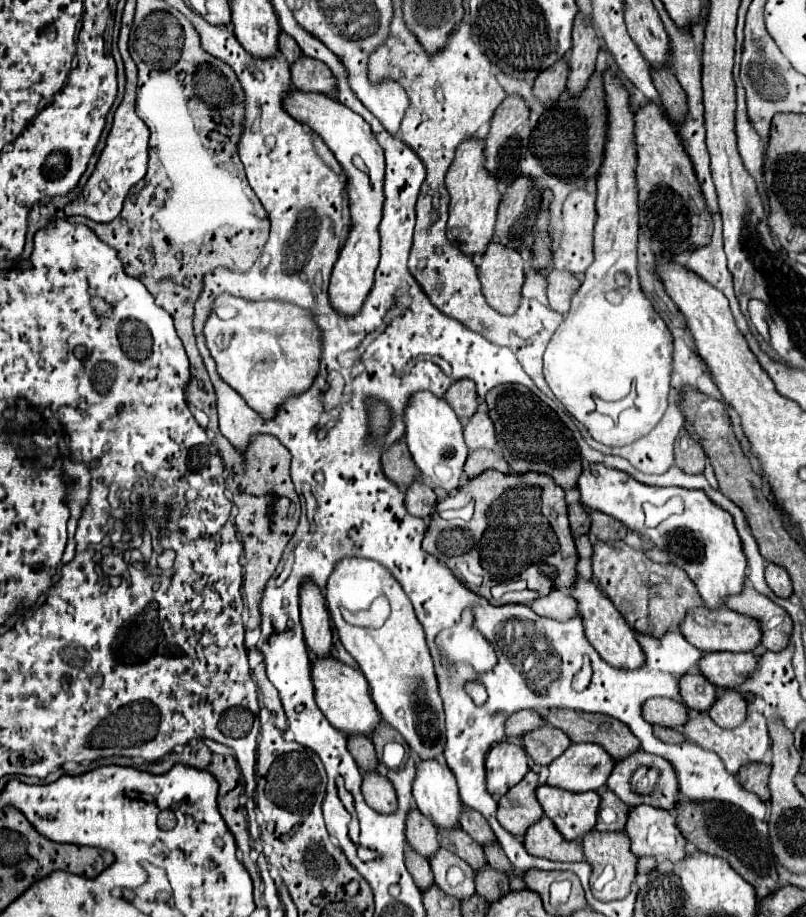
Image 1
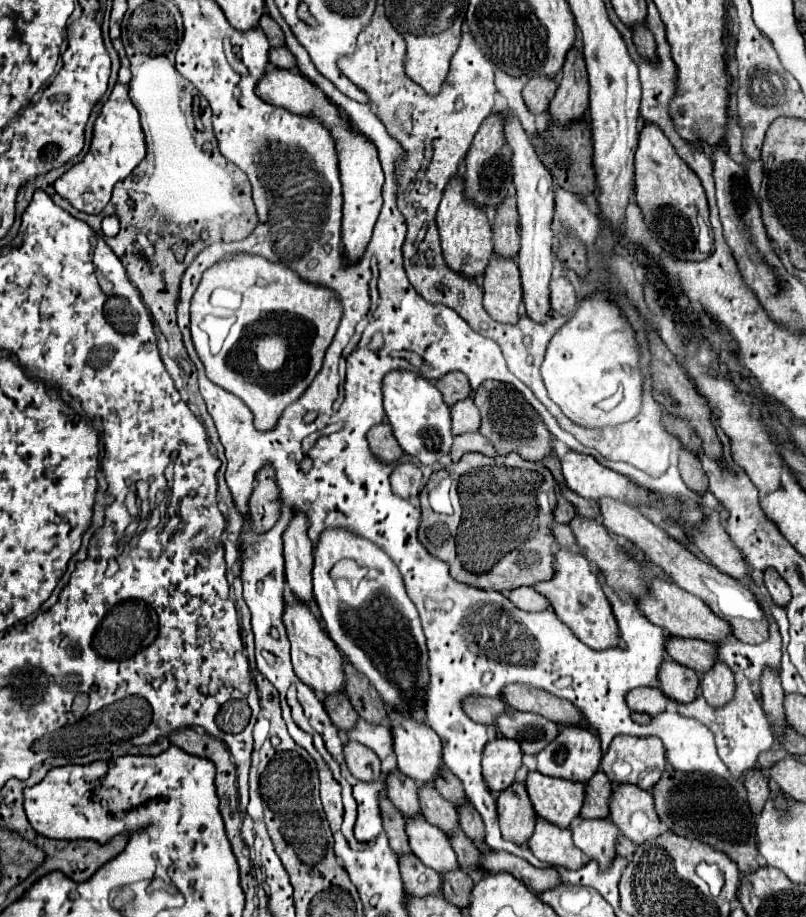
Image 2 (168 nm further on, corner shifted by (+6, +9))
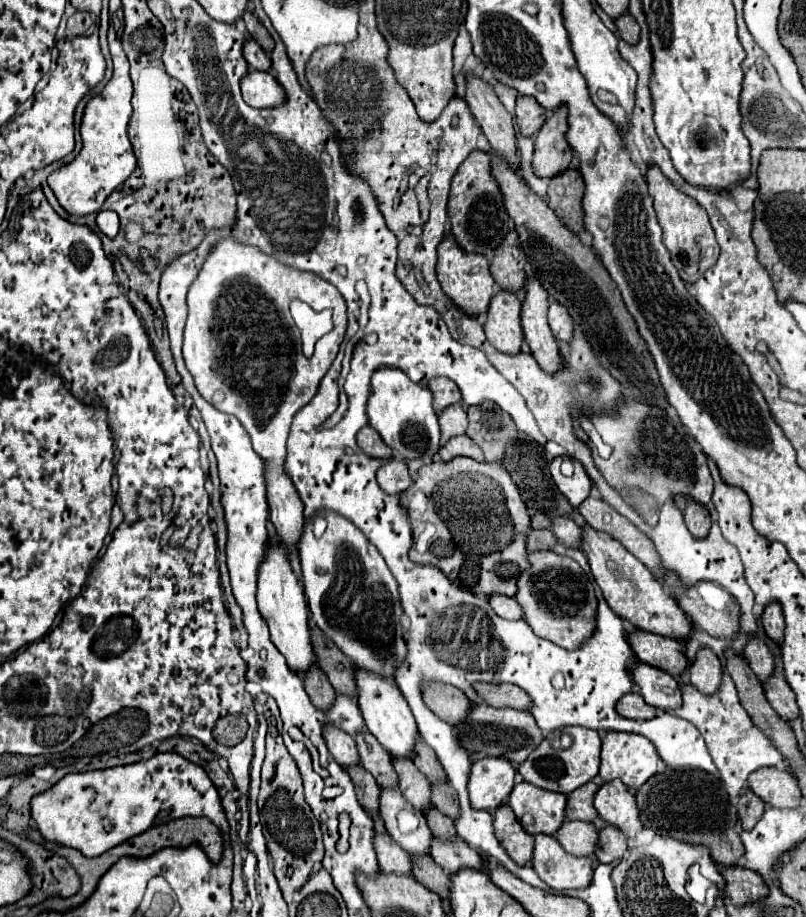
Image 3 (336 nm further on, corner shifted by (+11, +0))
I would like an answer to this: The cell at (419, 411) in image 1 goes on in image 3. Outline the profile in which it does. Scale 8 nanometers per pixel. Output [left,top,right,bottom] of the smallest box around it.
[366,367,440,459]

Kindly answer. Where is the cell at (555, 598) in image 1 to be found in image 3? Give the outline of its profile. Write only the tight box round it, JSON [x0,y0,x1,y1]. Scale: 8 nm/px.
[488,593,522,619]

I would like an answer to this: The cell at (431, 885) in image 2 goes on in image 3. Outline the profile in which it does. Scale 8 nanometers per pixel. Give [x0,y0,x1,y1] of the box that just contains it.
[374,831,412,875]

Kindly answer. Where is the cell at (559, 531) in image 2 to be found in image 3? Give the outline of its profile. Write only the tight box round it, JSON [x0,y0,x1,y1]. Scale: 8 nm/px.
[526,529,557,551]

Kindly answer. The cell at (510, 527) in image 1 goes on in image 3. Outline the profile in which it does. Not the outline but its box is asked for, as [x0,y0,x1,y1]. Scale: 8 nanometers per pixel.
[412,457,530,597]

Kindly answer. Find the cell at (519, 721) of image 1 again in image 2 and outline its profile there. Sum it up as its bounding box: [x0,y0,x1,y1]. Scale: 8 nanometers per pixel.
[463,696,507,726]

